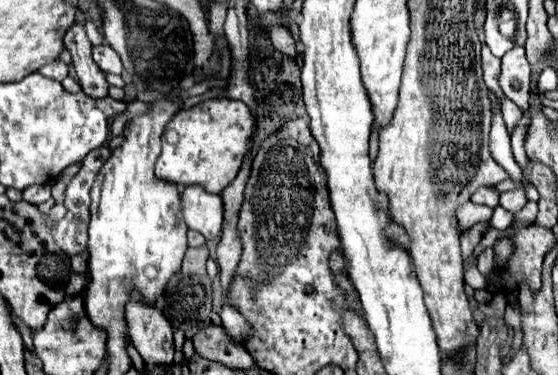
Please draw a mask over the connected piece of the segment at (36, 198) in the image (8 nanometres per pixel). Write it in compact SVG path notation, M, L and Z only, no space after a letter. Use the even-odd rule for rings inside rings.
M48 184L29 186L23 190L22 195L24 201L38 205L51 197L51 187Z

